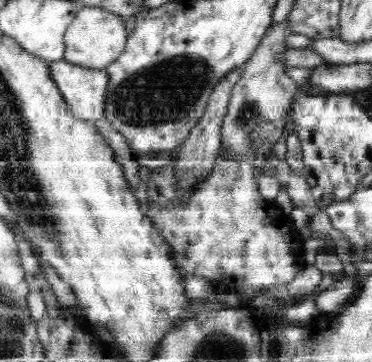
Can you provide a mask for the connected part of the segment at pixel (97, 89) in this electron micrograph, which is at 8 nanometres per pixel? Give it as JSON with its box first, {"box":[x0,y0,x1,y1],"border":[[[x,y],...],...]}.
{"box":[48,60,109,122],"border":[[[60,60],[49,63],[48,70],[78,119],[95,122],[106,118],[104,103],[109,79],[105,69],[96,70]]]}

